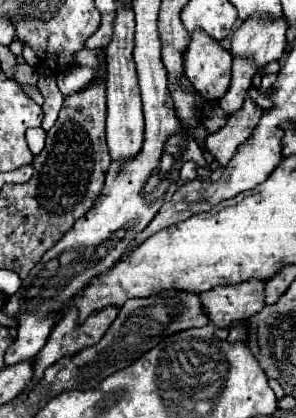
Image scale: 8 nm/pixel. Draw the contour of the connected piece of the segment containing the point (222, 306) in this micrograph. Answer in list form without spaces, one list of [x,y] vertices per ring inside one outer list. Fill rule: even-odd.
[[[246,281],[238,285],[214,287],[200,293],[202,309],[210,317],[210,323],[226,329],[234,321],[250,319],[264,307],[264,281]]]

